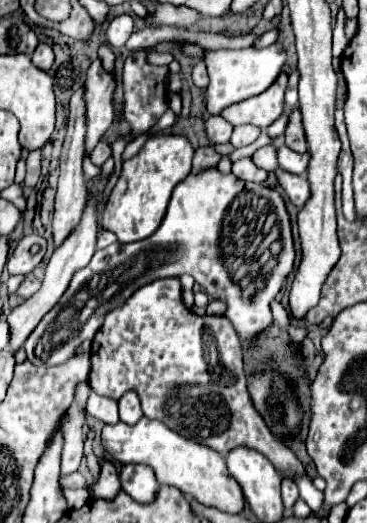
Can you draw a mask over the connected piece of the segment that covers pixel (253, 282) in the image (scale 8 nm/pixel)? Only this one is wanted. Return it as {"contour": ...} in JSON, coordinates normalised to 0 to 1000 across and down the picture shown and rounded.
{"contour":[[[591,321],[559,325],[559,333],[515,333],[471,363],[455,409],[422,447],[362,467],[313,463],[281,478],[264,478],[248,501],[204,520],[183,558],[117,604],[106,623],[74,646],[63,662],[74,673],[74,688],[95,700],[155,700],[183,692],[232,650],[253,650],[253,642],[275,627],[286,600],[330,585],[379,547],[395,547],[395,539],[417,539],[428,532],[477,532],[493,524],[520,524],[575,570],[608,574],[619,581],[608,604],[629,612],[657,662],[673,665],[700,650],[711,635],[744,623],[733,581],[749,574],[777,532],[798,516],[798,501],[804,470],[793,451],[793,424],[760,367],[711,352],[651,344],[635,333],[602,333]]]}

